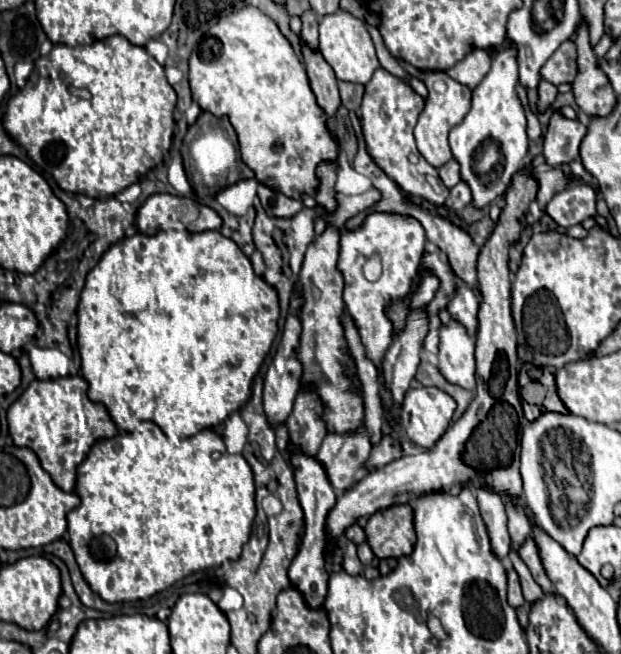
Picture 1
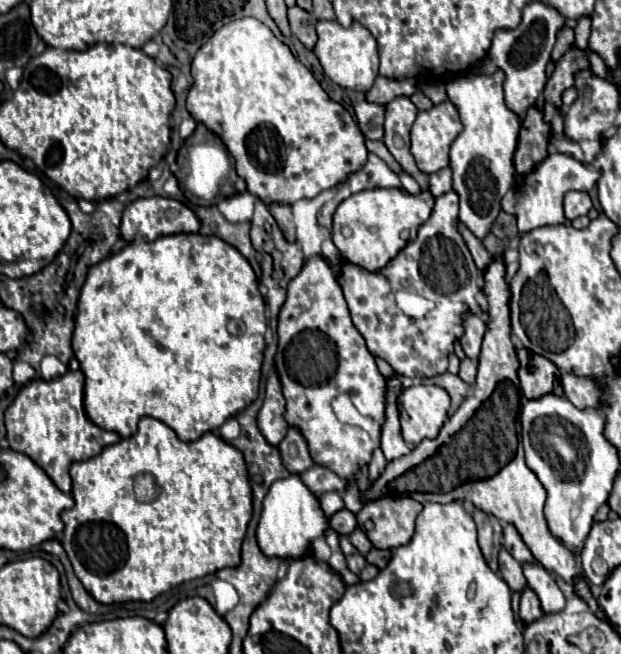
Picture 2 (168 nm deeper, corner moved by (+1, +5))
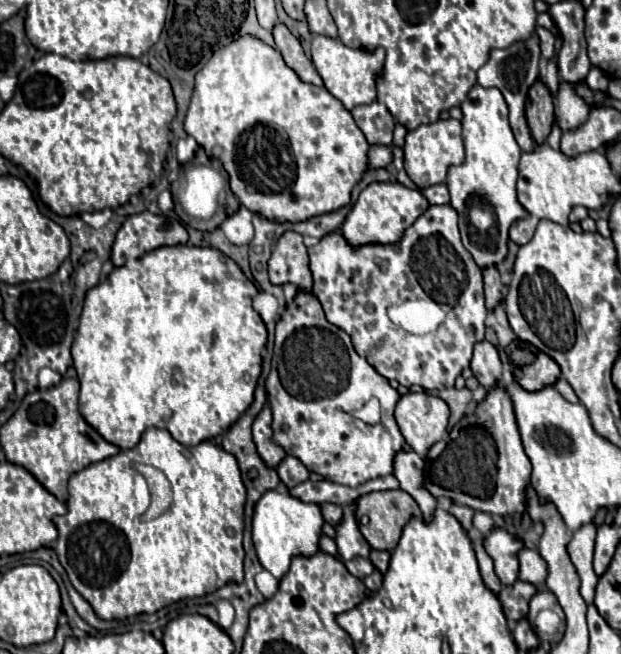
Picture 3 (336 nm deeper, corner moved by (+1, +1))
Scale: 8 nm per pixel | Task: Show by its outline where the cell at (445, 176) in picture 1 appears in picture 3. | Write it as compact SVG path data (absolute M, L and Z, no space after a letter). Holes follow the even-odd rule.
M435 184L423 190L423 196L429 200L429 204L449 204L449 190L445 184Z

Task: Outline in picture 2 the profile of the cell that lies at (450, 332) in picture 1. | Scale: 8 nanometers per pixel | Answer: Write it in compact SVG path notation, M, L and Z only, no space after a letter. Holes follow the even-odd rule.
M469 358L460 361L459 377L467 384L474 384L477 375L477 362L473 362Z

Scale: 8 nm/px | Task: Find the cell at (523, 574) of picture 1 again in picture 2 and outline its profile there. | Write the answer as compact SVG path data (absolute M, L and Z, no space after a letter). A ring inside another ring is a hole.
M525 588L523 590L523 596L521 596L521 610L519 610L519 616L525 624L529 622L535 622L543 616L543 610L541 610L541 604L537 602L537 594L533 594L533 590Z

